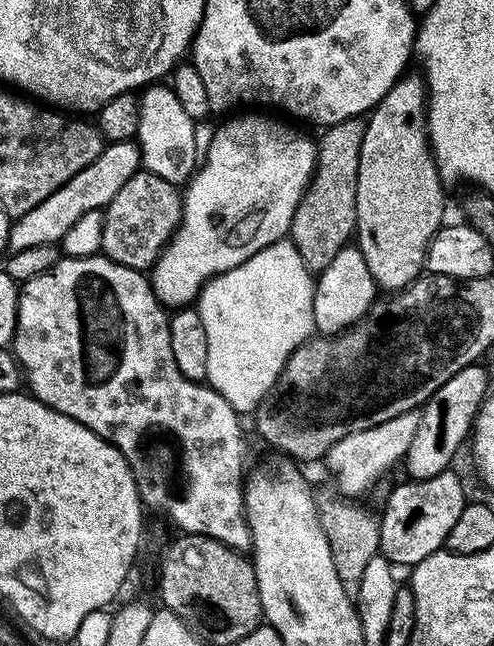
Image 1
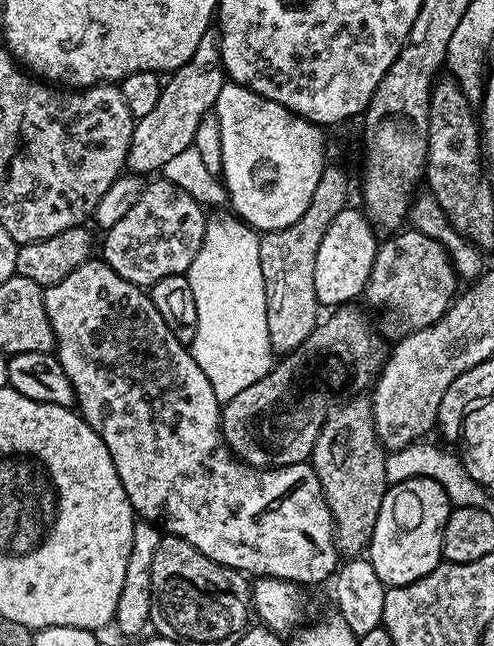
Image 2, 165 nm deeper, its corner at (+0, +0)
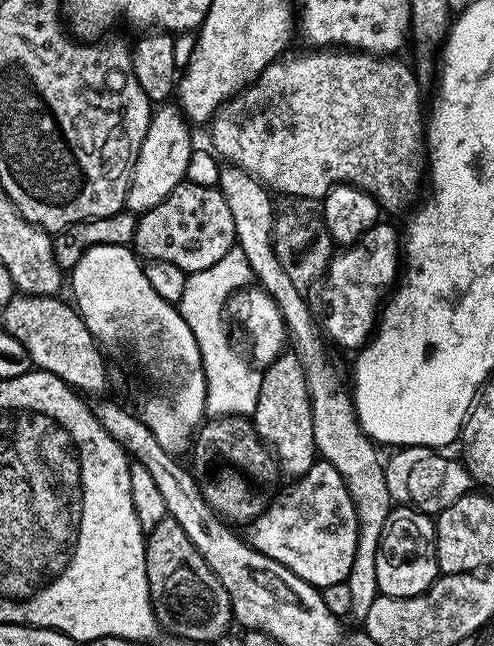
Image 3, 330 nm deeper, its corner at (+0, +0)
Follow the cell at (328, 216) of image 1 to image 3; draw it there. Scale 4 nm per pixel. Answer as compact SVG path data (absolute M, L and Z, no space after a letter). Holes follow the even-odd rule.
M285 350L272 365L263 369L258 402L250 419L261 441L276 455L275 463L283 475L285 472L286 475L292 476L291 478L302 477L317 463L312 399L308 393L302 363L292 350Z

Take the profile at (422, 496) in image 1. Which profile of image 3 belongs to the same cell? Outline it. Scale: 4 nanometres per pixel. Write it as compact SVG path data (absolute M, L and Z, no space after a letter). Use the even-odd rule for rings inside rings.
M413 506L393 507L386 518L376 559L379 595L410 598L423 592L438 579L436 567L436 521Z

